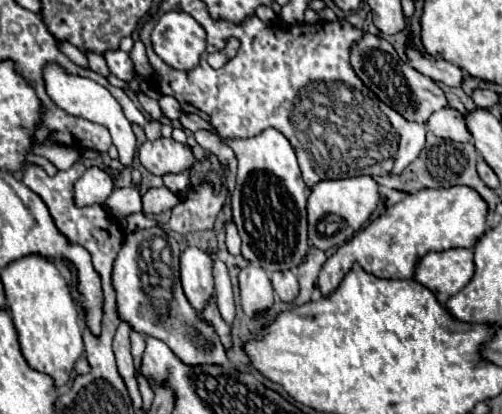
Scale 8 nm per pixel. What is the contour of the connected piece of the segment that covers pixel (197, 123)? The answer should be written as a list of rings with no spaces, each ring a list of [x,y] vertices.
[[[182,114],[180,124],[182,124],[182,128],[192,130],[192,132],[196,132],[196,130],[212,130],[212,126],[206,124],[206,120],[202,120],[198,114]]]

